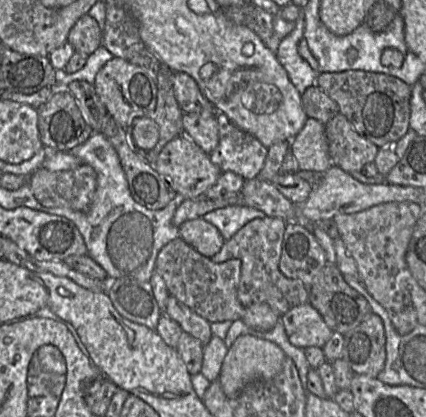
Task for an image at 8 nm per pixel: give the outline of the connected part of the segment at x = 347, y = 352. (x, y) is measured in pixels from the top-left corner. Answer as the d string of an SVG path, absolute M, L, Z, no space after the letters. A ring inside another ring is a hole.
M371 313L343 336L341 358L355 374L377 378L386 361L386 336L381 317Z

